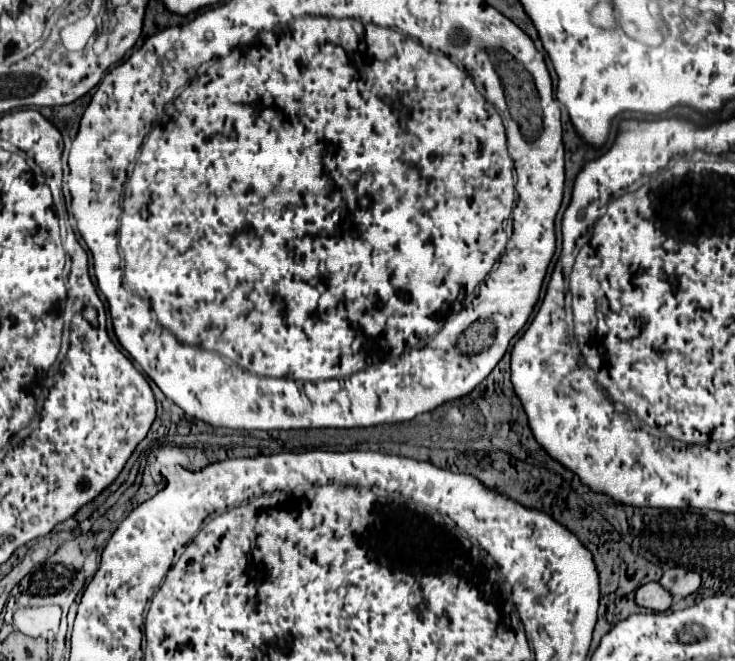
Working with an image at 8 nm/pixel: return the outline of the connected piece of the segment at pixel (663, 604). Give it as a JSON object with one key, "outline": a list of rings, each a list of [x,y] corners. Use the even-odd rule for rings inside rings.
{"outline":[[[646,583],[638,589],[636,603],[652,611],[666,611],[672,605],[672,595],[660,583]]]}

